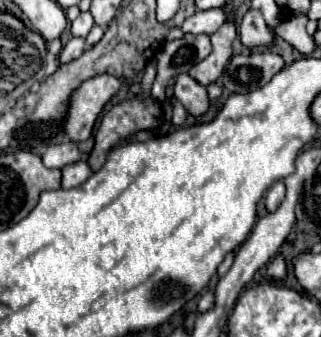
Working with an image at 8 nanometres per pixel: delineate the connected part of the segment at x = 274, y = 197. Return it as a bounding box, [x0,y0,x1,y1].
[266,180,286,212]

